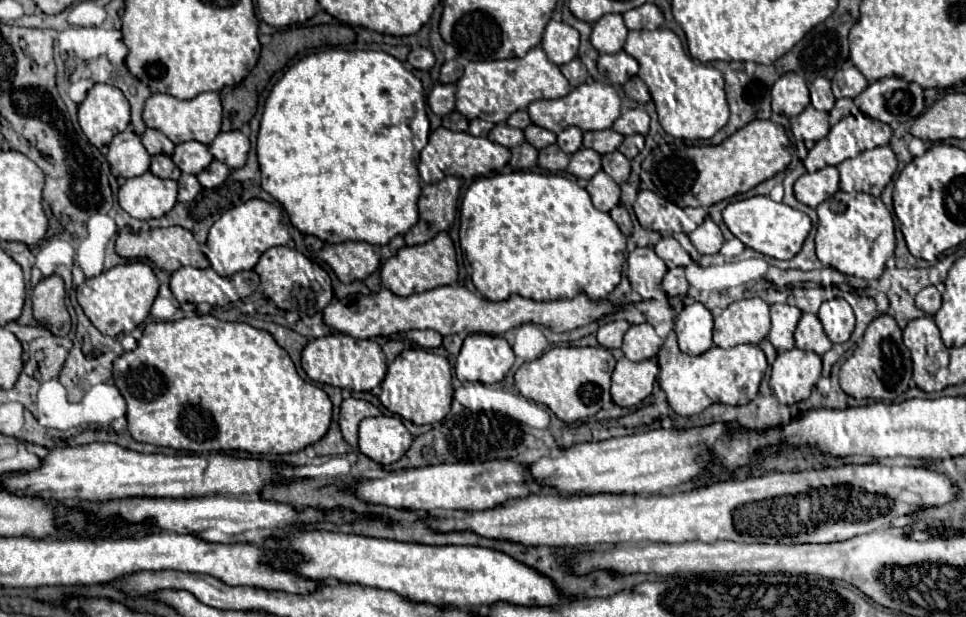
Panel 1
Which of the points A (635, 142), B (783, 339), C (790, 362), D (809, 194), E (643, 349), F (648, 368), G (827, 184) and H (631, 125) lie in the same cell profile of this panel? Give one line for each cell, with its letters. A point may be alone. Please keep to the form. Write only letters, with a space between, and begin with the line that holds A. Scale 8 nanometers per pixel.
A
B
C
D G
E
F
H

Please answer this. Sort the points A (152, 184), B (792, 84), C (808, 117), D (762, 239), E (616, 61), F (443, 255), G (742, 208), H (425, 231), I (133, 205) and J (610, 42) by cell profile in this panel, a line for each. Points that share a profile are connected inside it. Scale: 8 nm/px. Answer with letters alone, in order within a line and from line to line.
A I
B
C
D G
E
F
H
J

